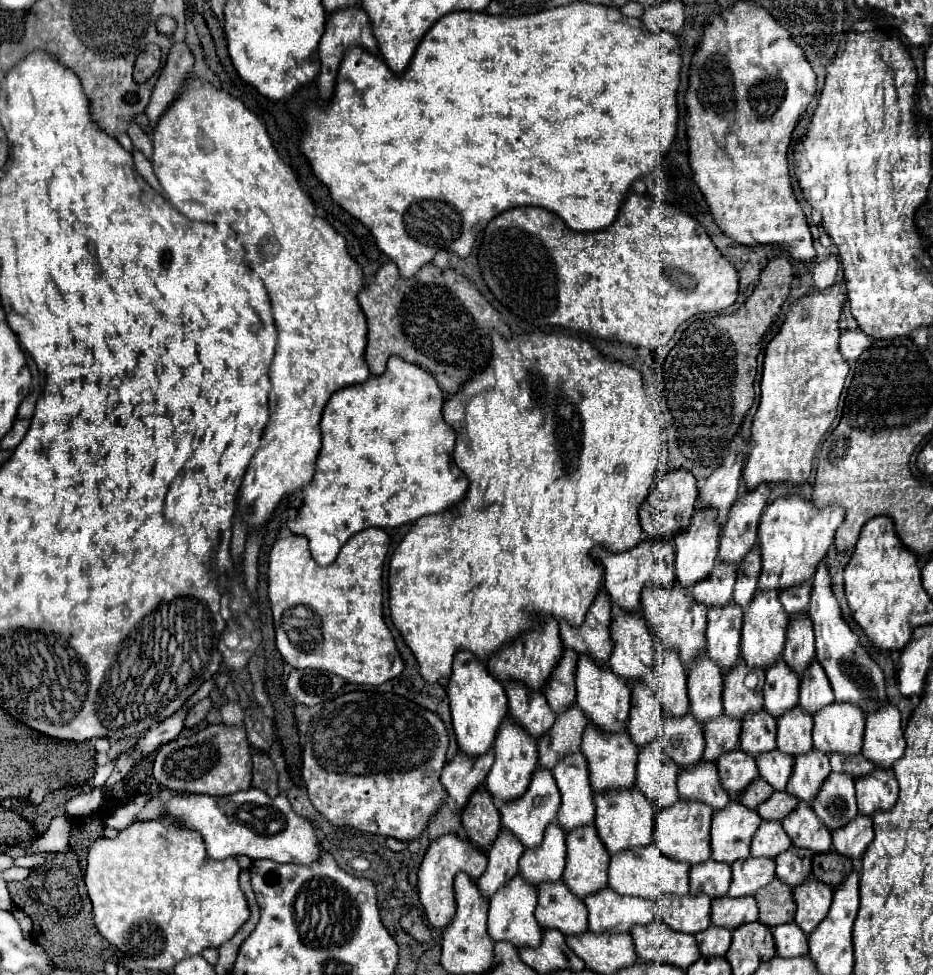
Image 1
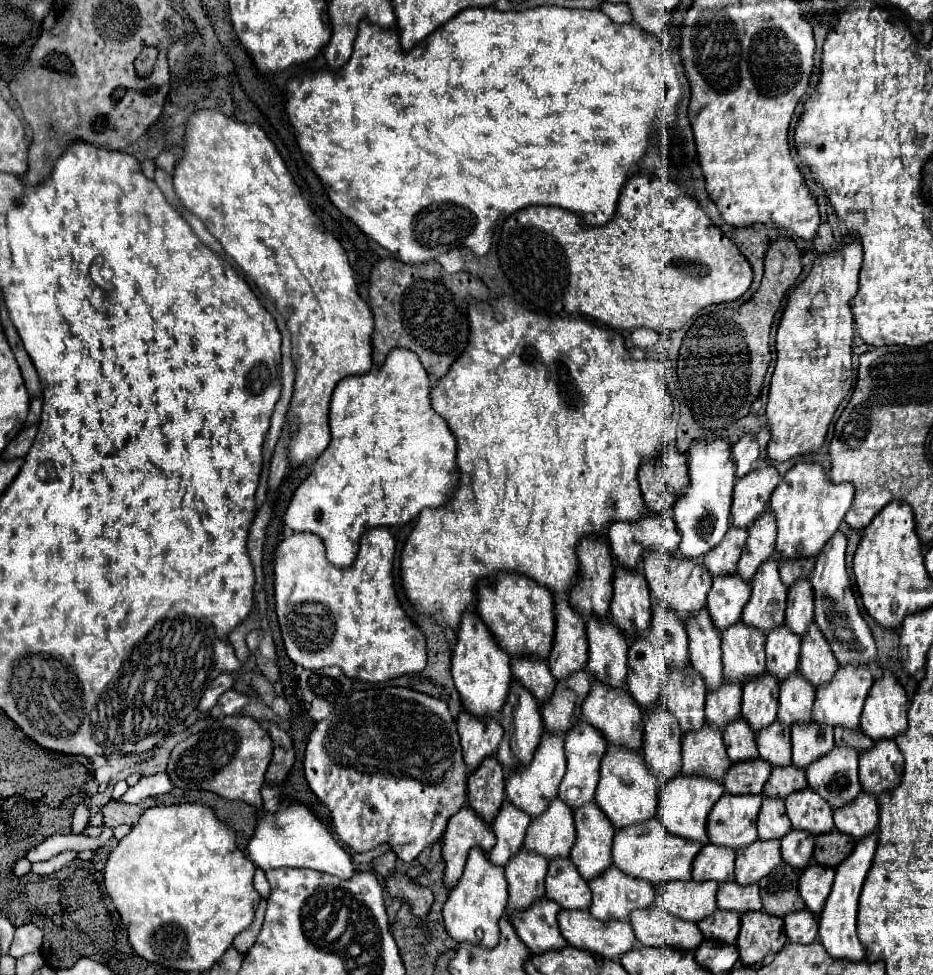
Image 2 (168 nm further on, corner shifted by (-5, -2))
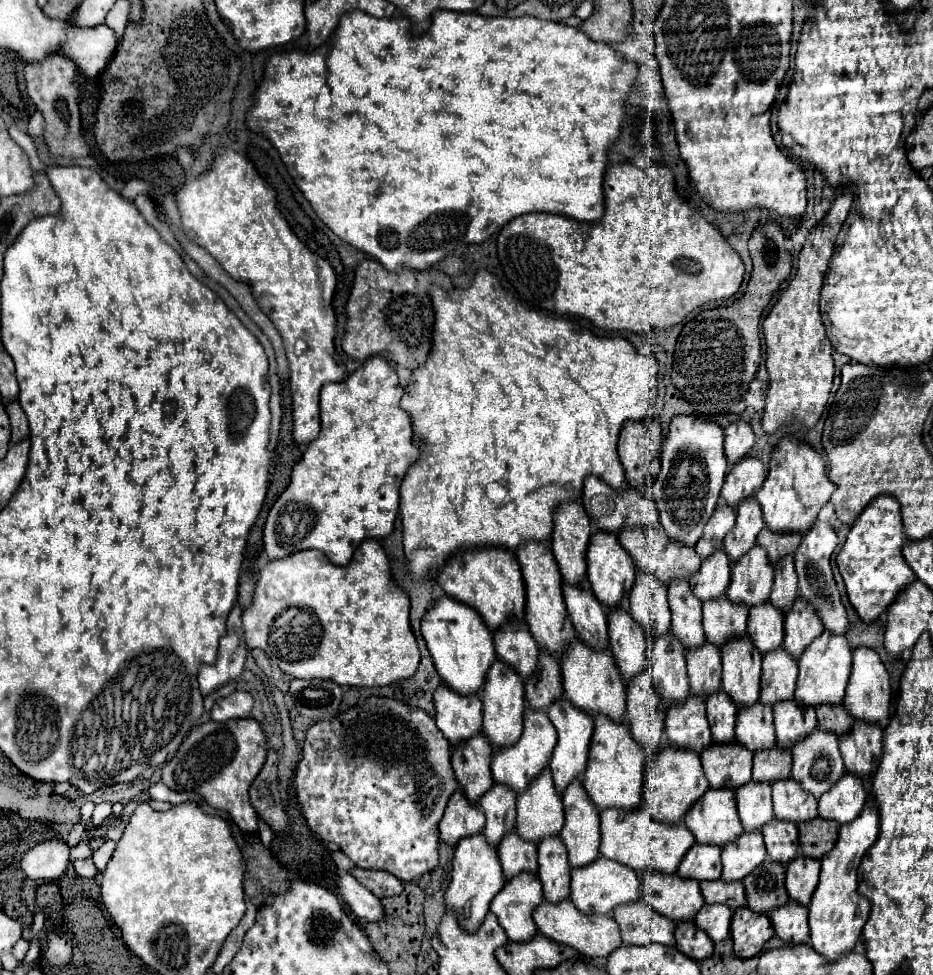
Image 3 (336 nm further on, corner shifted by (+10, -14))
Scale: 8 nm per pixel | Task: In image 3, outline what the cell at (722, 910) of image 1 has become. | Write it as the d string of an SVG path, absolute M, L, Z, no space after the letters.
M716 880L716 882L704 882L700 884L700 888L706 904L726 904L732 912L746 906L742 884L724 884L722 880Z

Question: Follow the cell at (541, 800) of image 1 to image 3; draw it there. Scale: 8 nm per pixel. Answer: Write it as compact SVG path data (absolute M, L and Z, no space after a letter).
M526 708L524 714L526 714L524 732L522 732L520 740L516 742L516 746L496 750L496 754L492 758L494 782L508 786L516 796L522 794L532 784L532 780L536 780L540 776L540 772L544 772L544 768L548 766L548 762L552 758L552 750L556 746L556 730L550 722L550 718L546 716L546 712L532 712L532 708Z

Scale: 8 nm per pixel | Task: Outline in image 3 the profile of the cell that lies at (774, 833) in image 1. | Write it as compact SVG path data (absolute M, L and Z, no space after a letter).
M750 780L744 788L736 790L736 804L746 834L760 832L774 818L770 788L764 788L764 784L752 784Z

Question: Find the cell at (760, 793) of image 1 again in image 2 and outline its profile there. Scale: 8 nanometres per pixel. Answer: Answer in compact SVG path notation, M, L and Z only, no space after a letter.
M763 758L743 760L743 764L731 764L727 776L723 776L723 786L729 794L761 794L771 770L771 764Z

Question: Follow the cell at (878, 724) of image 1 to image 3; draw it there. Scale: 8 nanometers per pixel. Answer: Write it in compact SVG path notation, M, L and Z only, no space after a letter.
M866 646L856 648L852 652L852 676L850 676L848 692L844 698L844 710L854 720L860 720L866 724L882 724L890 718L890 700L892 700L890 678L888 678L884 664L878 658L878 654Z

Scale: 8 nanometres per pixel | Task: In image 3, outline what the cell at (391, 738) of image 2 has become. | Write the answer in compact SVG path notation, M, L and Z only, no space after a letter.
M370 696L360 698L344 714L316 722L306 730L294 788L308 826L324 842L338 844L358 868L386 870L408 882L436 868L440 844L438 822L458 784L450 766L450 744L434 724L434 718L422 708L392 698Z

